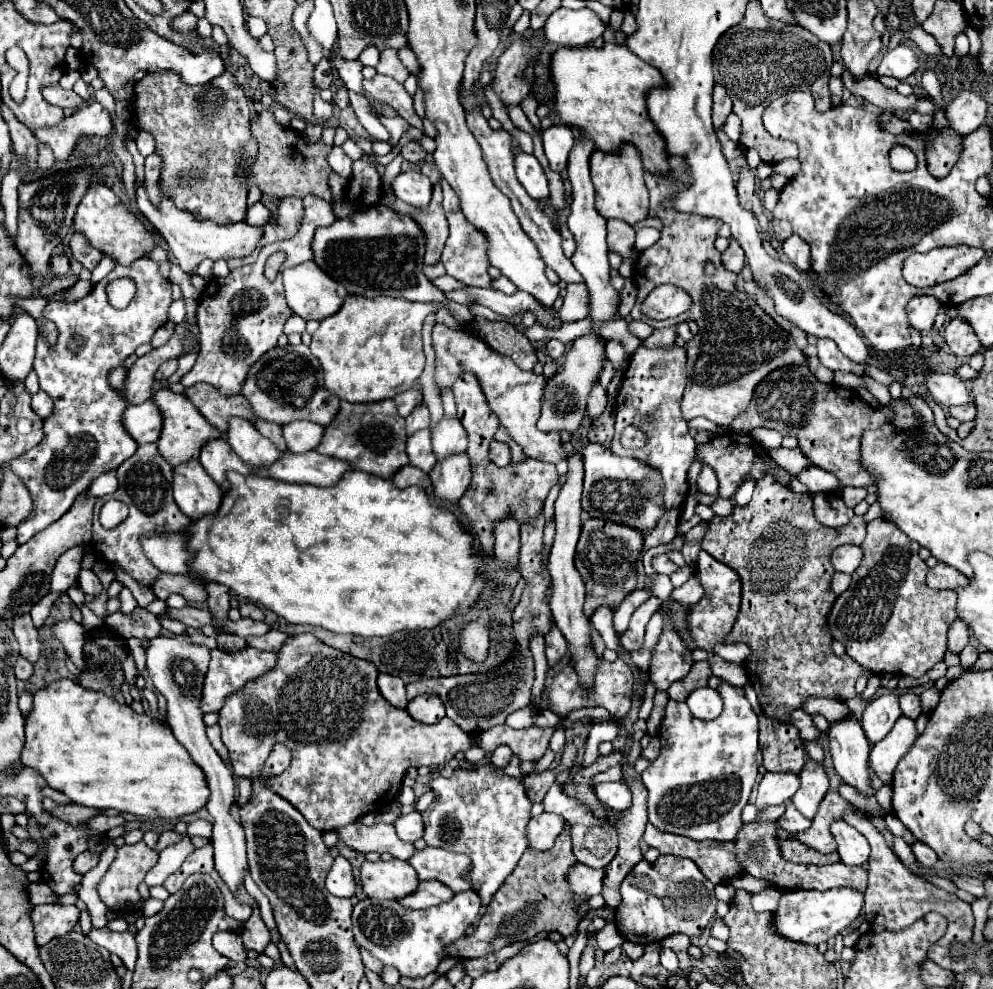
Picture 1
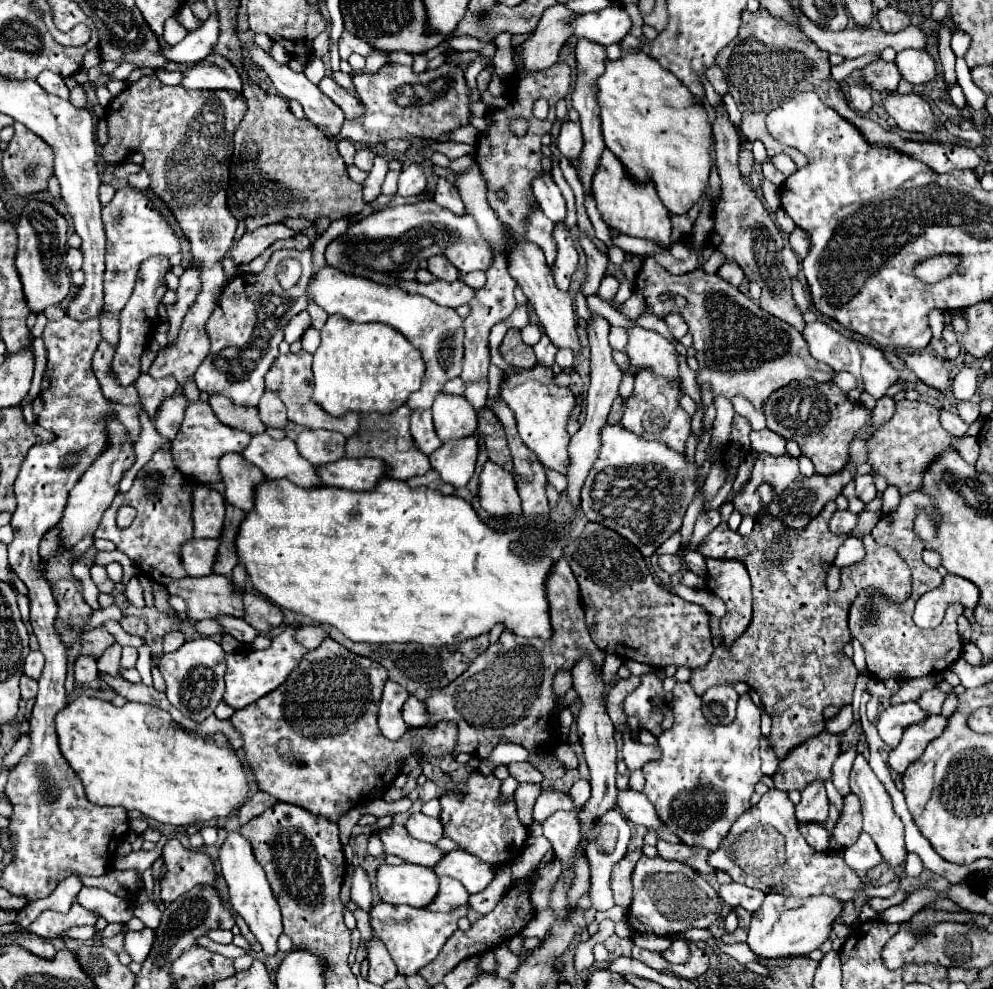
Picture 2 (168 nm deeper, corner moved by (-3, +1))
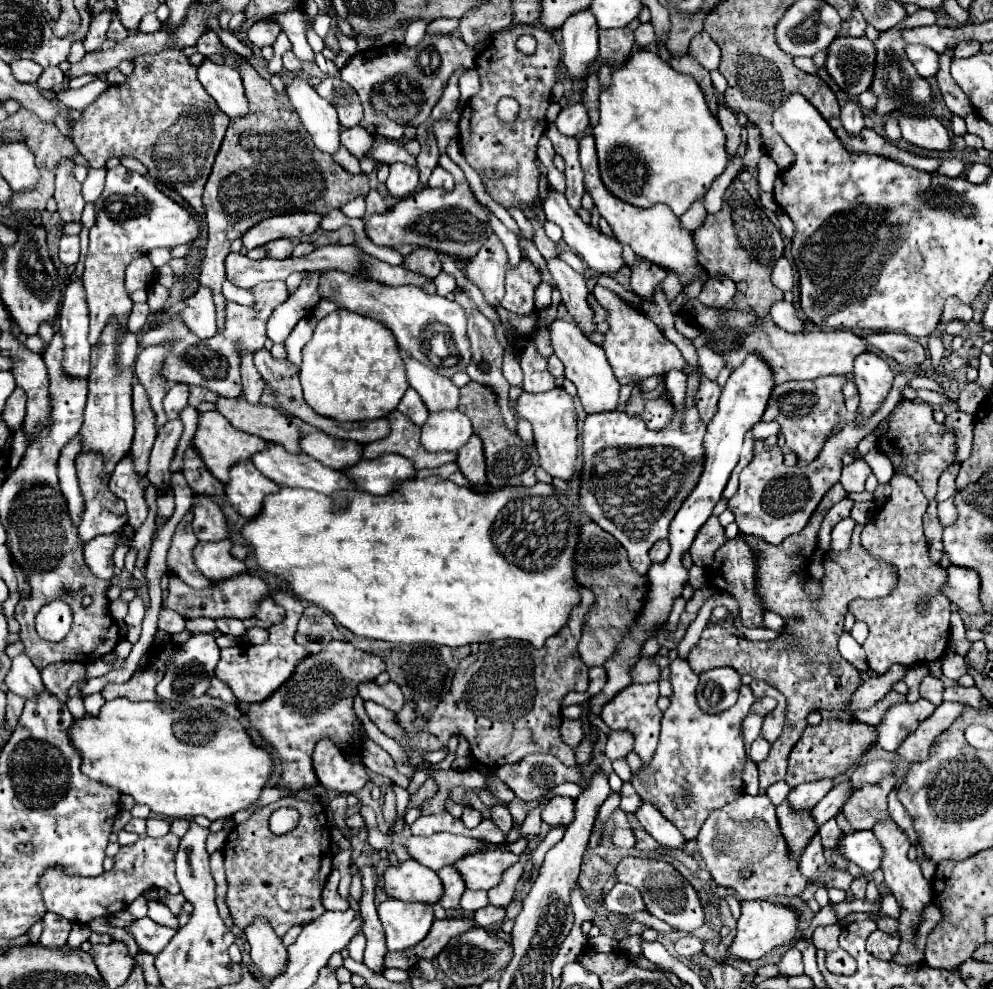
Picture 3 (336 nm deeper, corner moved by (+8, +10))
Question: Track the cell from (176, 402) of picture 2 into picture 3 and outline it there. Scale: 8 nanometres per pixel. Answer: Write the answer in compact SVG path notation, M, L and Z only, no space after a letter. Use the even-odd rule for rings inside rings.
M174 384L164 400L164 408L170 420L178 418L180 412L188 406L188 396L190 396L190 388L186 384Z

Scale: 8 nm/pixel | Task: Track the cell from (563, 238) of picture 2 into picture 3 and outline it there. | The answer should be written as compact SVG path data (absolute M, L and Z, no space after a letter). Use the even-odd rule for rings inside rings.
M542 282L540 288L536 290L536 308L538 310L546 310L550 306L550 294L552 294L552 286Z

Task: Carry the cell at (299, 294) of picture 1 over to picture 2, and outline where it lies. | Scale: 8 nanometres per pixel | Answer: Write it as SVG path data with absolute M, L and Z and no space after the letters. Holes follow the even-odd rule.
M323 267L319 269L313 279L307 285L307 301L319 305L325 309L329 315L343 315L351 321L357 323L387 323L401 331L423 355L427 371L425 379L419 391L409 395L407 405L415 409L431 409L435 401L435 393L441 391L441 385L453 377L459 377L461 373L461 359L463 359L463 319L457 315L455 309L435 305L433 301L427 301L423 295L411 295L399 287L385 287L385 285L375 285L373 281L363 281L361 277L351 277L345 273L339 273L339 269ZM449 339L451 347L451 359L445 359L443 343Z

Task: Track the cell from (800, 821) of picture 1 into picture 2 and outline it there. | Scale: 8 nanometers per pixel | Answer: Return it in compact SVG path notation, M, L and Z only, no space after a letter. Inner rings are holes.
M799 823L799 831L805 837L805 841L815 849L815 851L827 851L829 847L829 833L823 827L823 823Z

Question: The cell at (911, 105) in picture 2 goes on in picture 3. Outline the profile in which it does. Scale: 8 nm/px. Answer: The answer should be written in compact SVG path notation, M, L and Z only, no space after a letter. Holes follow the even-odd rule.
M934 116L926 118L900 118L900 130L908 144L914 144L924 150L950 150L952 138Z

